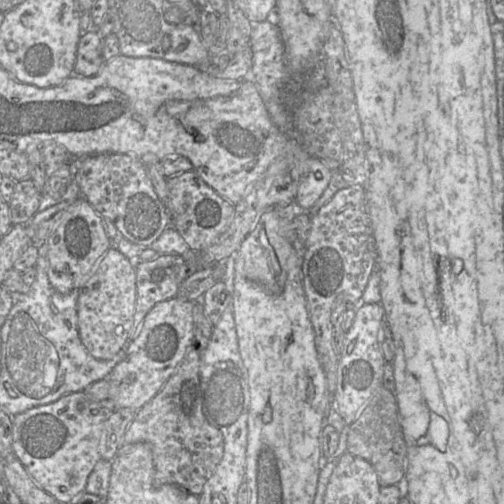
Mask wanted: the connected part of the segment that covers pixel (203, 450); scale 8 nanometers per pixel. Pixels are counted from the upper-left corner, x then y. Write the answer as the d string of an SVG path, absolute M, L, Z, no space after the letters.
M194 346L188 349L162 389L136 412L123 438L124 444L143 442L150 446L156 481L177 485L197 496L221 461L224 450L221 431L208 423L201 408L200 353Z

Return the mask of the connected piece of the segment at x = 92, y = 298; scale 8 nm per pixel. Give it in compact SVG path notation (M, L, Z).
M111 247L79 289L79 336L89 354L97 360L112 359L128 338L137 300L135 267L134 260L125 257L116 247Z

